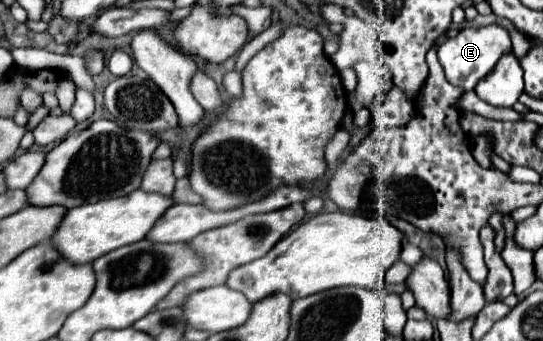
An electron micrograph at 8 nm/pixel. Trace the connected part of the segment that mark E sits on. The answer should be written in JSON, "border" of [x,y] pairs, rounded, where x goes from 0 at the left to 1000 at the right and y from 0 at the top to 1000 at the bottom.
{"border":[[[899,73],[899,79],[858,79],[851,91],[843,91],[840,109],[821,114],[810,138],[807,138],[807,179],[821,214],[821,232],[829,243],[836,243],[840,255],[851,255],[858,267],[873,261],[880,249],[880,238],[888,226],[895,226],[906,202],[910,185],[917,185],[917,173],[943,144],[939,126],[939,103],[932,85],[924,85],[921,73]]]}

